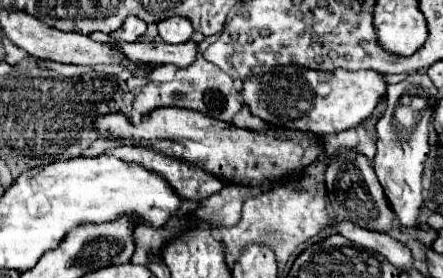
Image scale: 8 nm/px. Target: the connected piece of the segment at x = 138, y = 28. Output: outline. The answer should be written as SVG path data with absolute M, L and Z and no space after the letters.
M127 17L127 23L123 23L121 29L117 29L113 35L115 35L115 41L137 41L143 33L145 33L145 23L137 17Z

